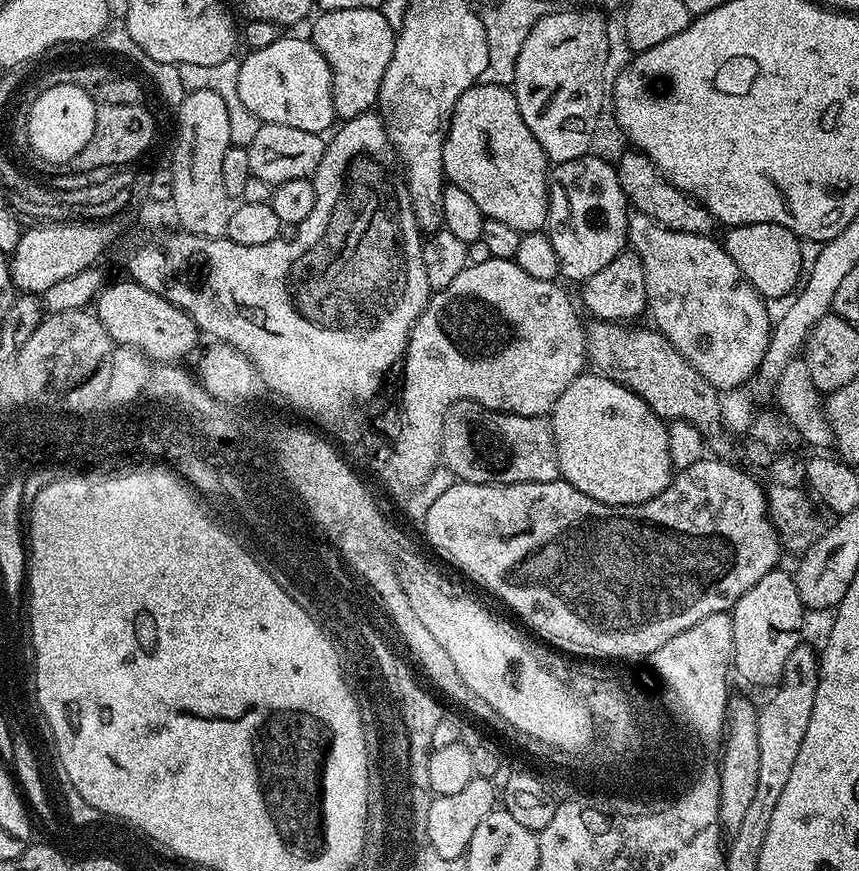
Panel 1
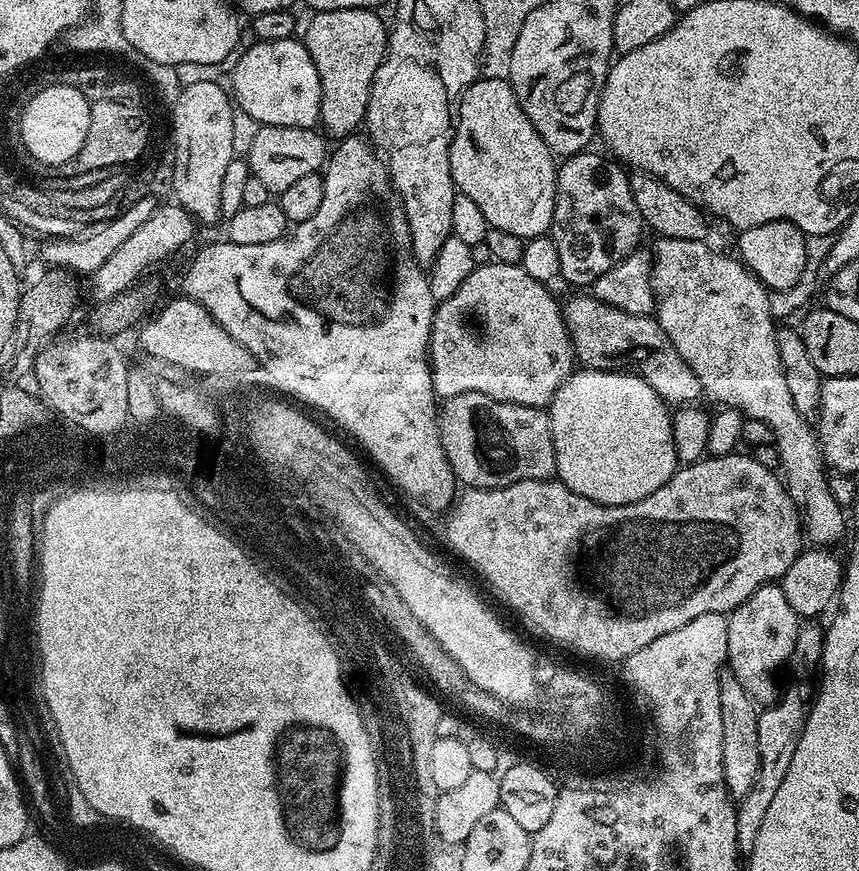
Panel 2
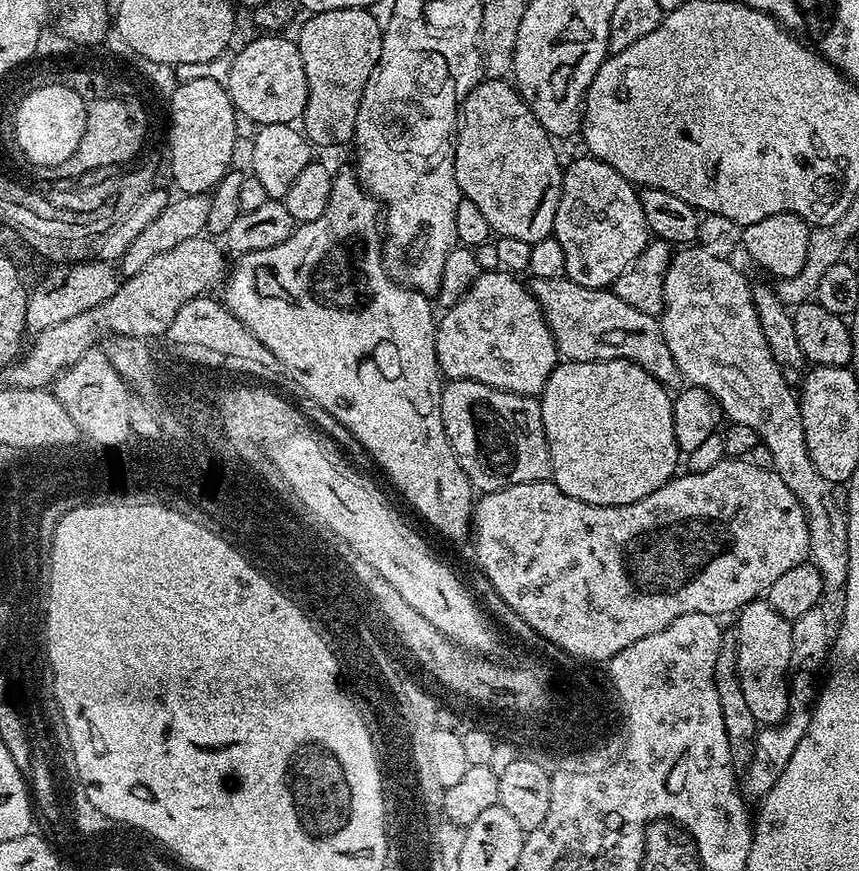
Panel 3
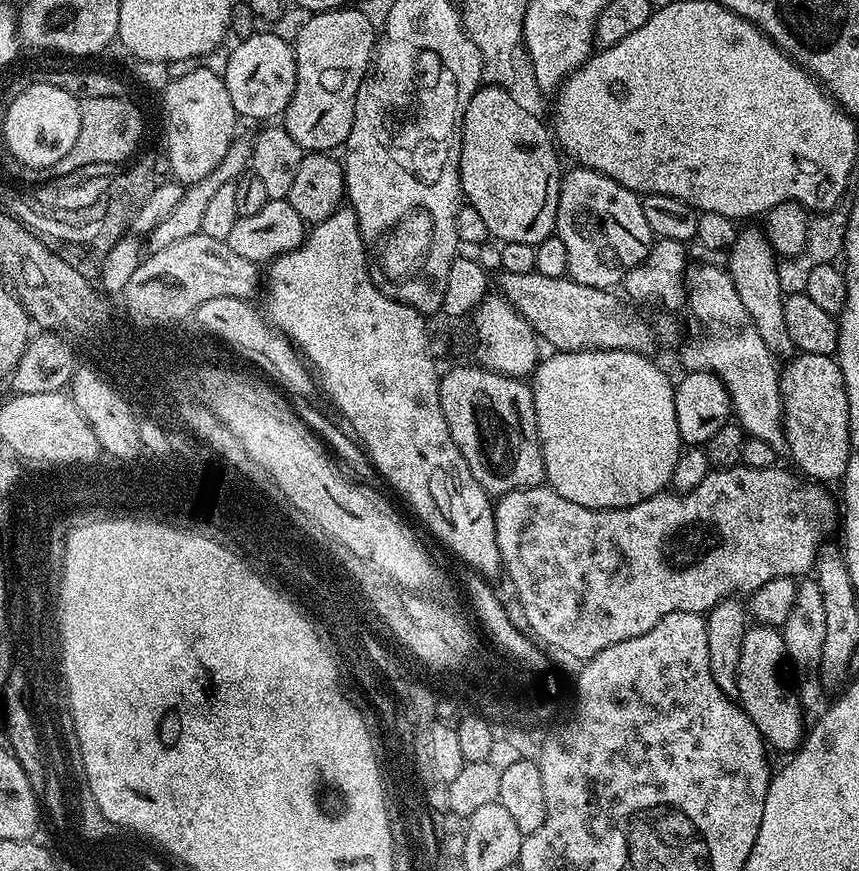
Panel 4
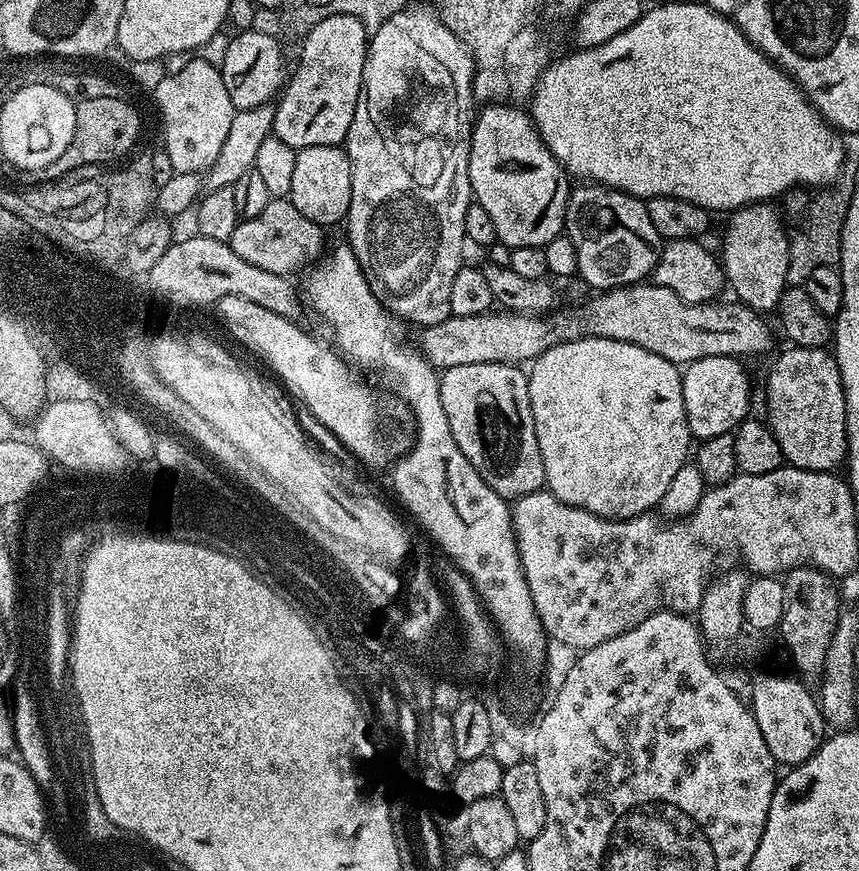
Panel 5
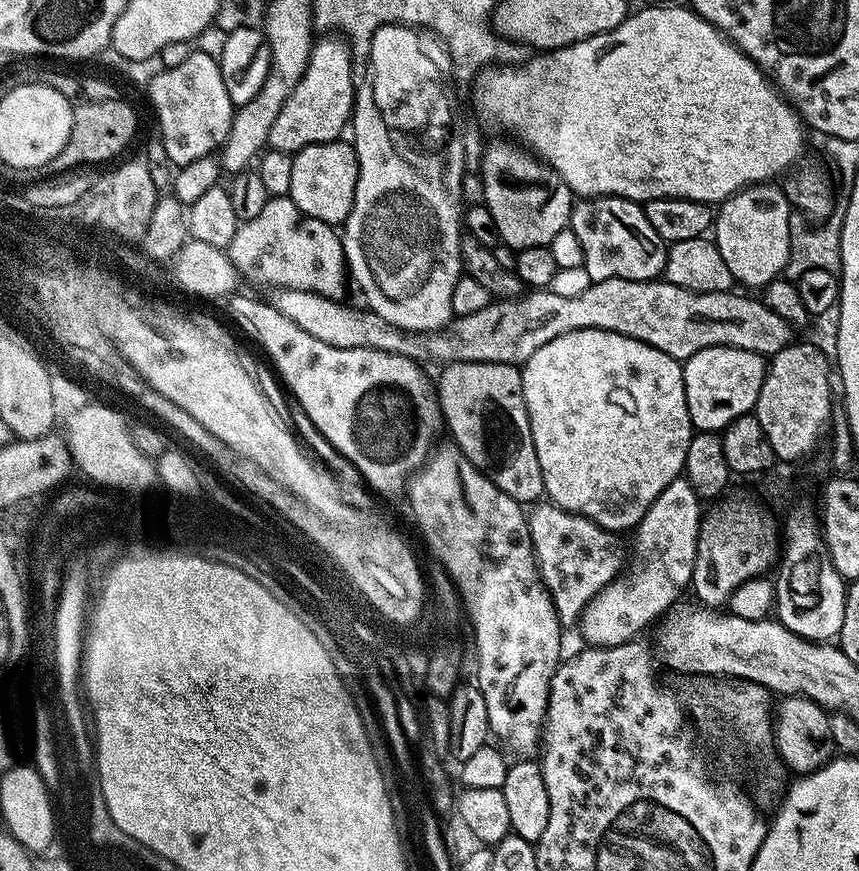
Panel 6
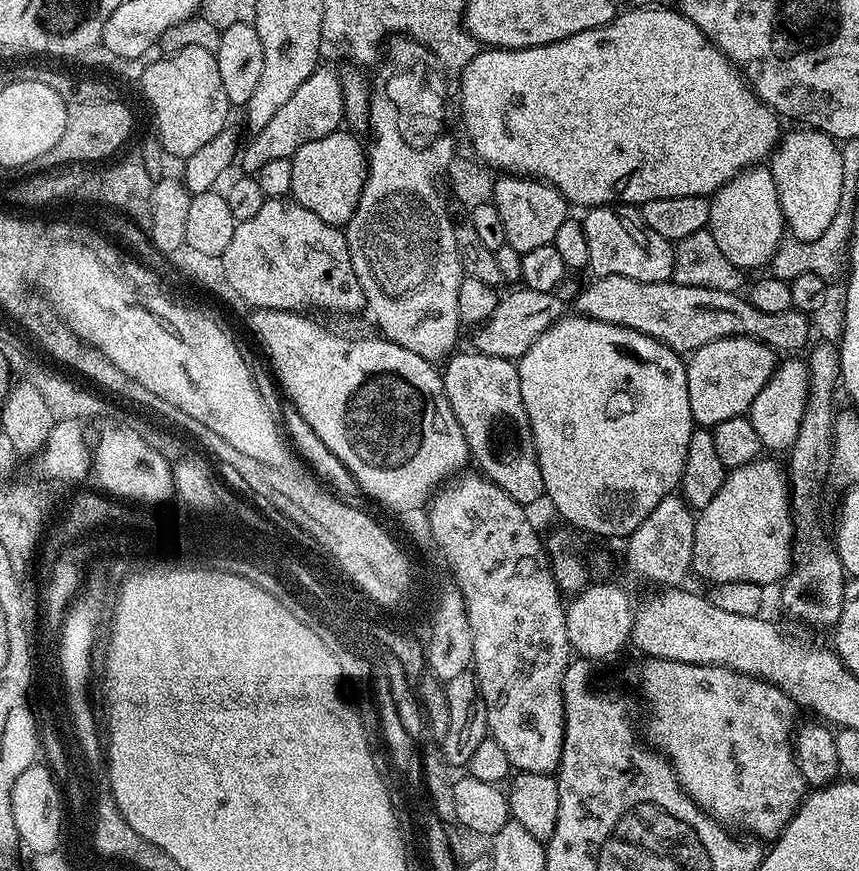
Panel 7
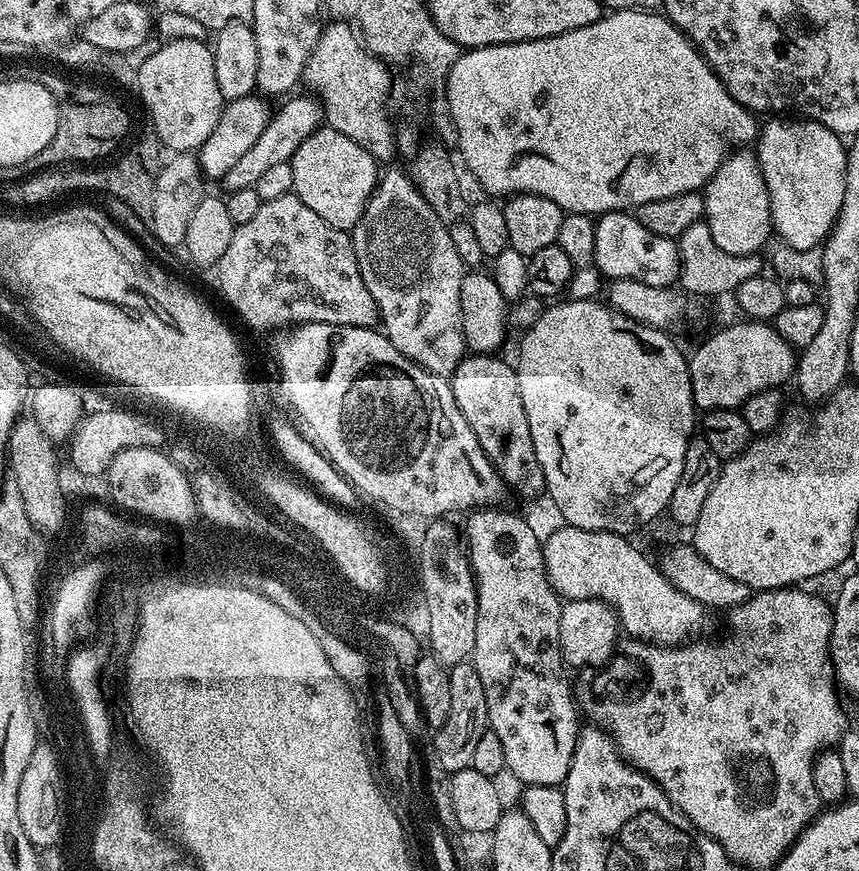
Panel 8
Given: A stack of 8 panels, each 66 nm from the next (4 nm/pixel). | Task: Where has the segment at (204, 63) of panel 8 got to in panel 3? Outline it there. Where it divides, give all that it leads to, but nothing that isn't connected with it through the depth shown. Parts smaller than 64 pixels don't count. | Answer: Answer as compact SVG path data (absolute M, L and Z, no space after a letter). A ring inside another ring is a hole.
M212 76L196 78L185 84L177 83L170 97L170 117L175 121L173 170L176 171L171 183L189 196L211 193L216 183L233 167L232 155L238 145L235 128L238 113L227 87L218 81L216 76Z

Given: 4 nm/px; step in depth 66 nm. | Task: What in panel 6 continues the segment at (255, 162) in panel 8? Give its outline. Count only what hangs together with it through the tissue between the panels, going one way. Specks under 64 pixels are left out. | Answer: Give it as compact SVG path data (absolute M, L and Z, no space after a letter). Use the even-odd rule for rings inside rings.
M328 36L313 43L310 62L298 86L286 98L286 106L282 106L274 126L270 126L267 147L271 151L295 154L311 144L338 140L345 135L352 119L358 84L355 79L352 81L352 49L347 39L339 39Z

